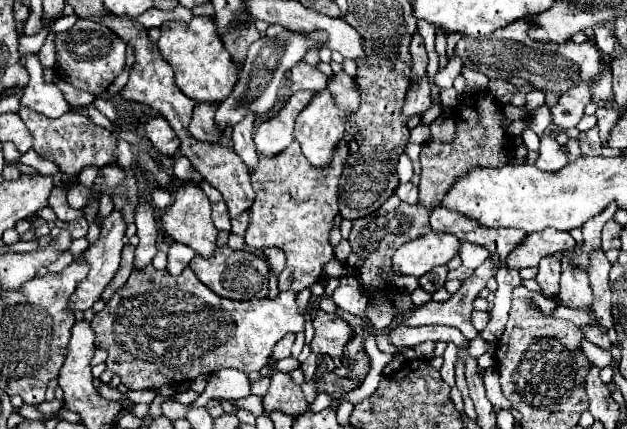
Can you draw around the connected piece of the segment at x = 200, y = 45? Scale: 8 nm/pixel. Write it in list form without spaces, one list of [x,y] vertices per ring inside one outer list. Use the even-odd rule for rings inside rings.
[[[194,16],[188,24],[170,20],[164,22],[160,30],[162,36],[158,40],[158,50],[162,58],[174,68],[176,86],[194,102],[220,104],[226,100],[238,80],[238,68],[234,62],[230,62],[230,54],[224,50],[220,36],[214,34],[214,20],[204,16]]]

